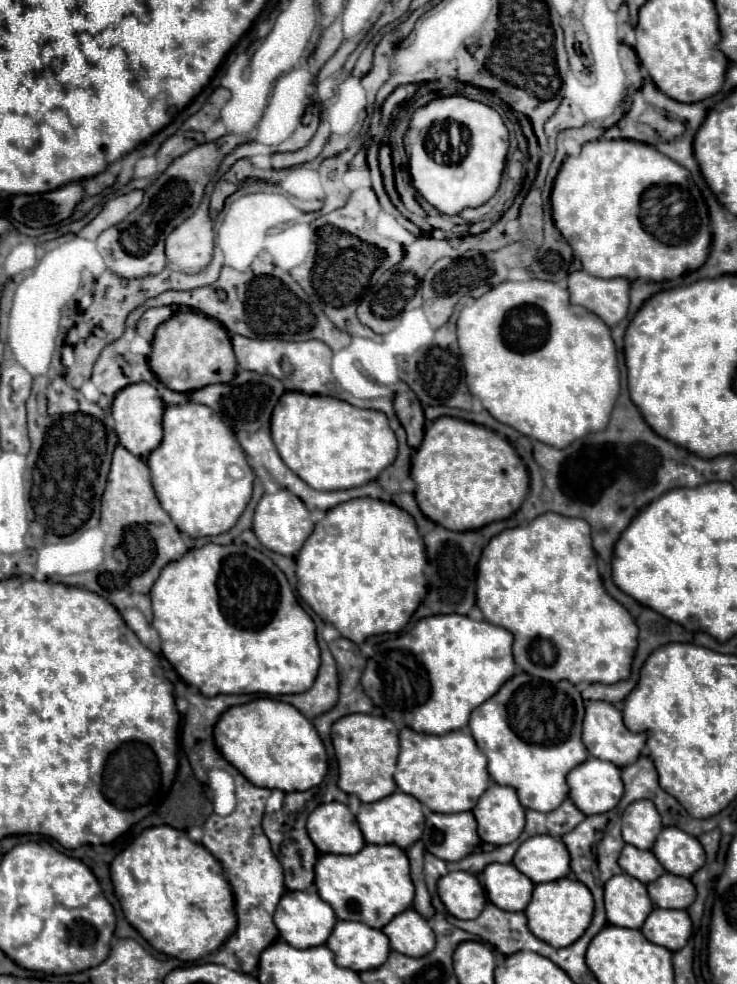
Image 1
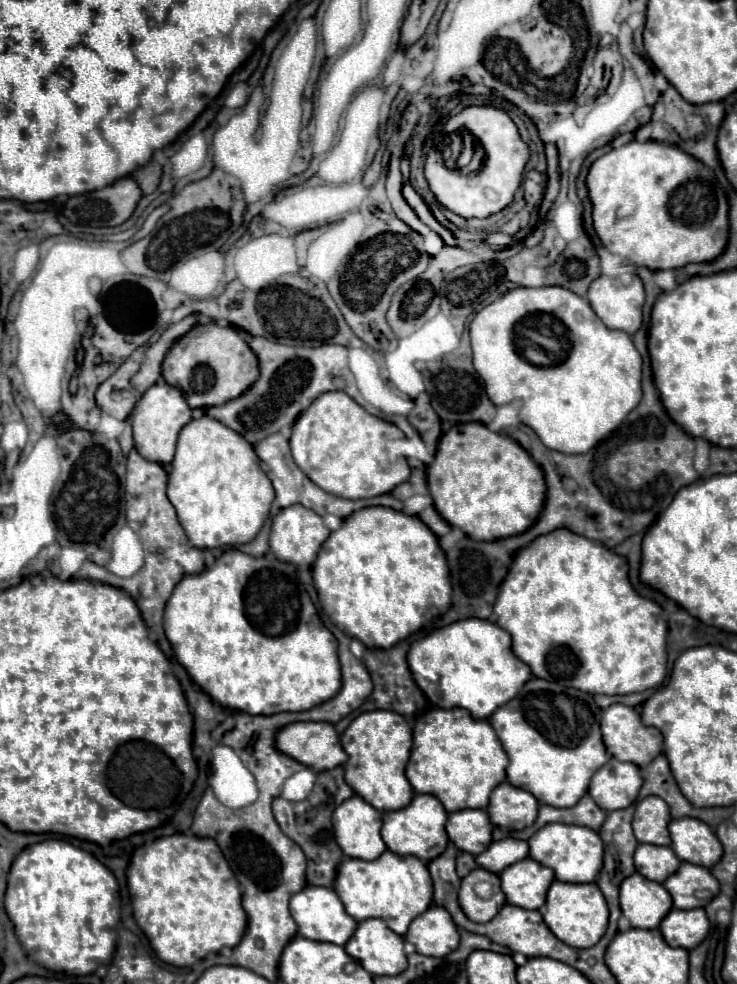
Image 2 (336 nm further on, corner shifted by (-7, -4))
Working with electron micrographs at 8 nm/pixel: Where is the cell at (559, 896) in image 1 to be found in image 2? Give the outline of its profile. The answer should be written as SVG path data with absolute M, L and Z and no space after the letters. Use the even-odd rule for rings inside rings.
M554 880L548 890L546 908L542 912L548 928L572 948L594 946L608 928L608 906L596 884L568 884Z

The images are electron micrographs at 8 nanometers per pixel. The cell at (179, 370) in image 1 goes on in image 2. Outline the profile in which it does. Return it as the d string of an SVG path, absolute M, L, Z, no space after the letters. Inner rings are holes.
M210 322L204 326L196 324L170 348L162 362L162 376L184 392L190 408L210 408L244 394L258 380L260 368L256 354L236 328Z

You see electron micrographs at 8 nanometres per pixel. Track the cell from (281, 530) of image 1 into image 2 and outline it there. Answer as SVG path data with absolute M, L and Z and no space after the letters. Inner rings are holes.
M302 504L288 506L276 514L272 520L272 532L270 532L270 550L276 554L278 560L292 562L296 566L312 566L316 560L316 554L322 546L322 542L328 538L330 530L324 526L322 516L318 516L314 510L304 508Z

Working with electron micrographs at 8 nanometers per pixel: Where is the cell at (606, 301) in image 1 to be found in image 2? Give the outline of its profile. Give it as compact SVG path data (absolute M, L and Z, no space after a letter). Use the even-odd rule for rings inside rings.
M608 276L596 278L588 290L588 302L610 330L634 334L642 326L644 286L638 276L630 284Z

